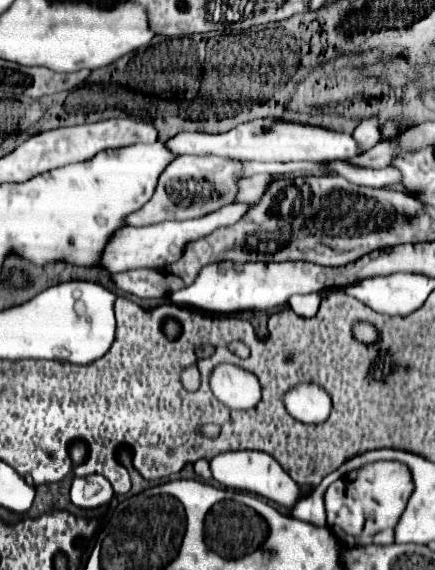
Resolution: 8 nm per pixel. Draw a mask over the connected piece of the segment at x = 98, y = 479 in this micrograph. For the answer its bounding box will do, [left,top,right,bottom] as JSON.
[87,475,113,509]

